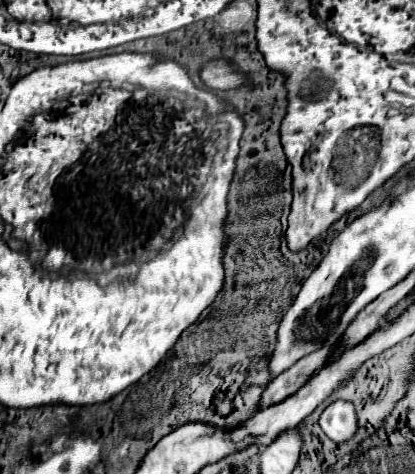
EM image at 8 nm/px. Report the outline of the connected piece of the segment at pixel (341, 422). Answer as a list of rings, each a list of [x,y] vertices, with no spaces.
[[[336,400],[320,416],[320,428],[332,442],[346,442],[358,432],[358,416],[352,402]]]

